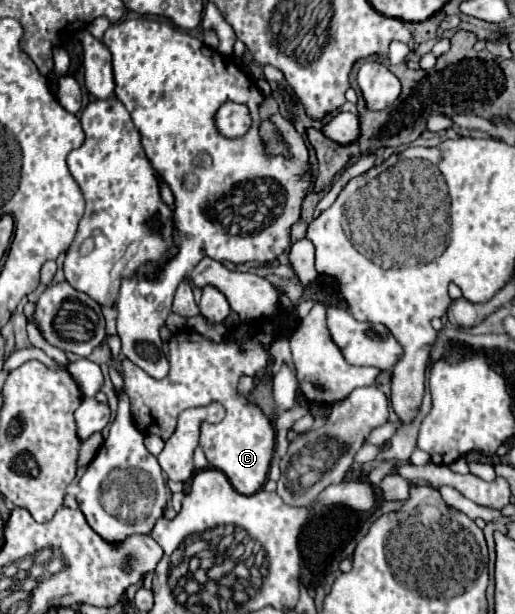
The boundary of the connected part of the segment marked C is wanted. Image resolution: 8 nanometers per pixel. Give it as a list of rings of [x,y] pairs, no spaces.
[[[269,320],[256,322],[263,322],[263,329],[260,330],[258,324],[246,324],[244,338],[236,338],[238,332],[232,330],[221,343],[212,342],[194,330],[176,332],[170,338],[170,372],[162,380],[154,380],[128,358],[122,360],[120,372],[124,380],[124,392],[132,404],[132,420],[136,428],[142,434],[148,434],[150,430],[158,432],[164,442],[174,434],[178,414],[182,410],[220,402],[226,408],[226,416],[218,424],[200,424],[200,446],[210,466],[224,472],[234,490],[246,496],[264,486],[276,436],[270,418],[248,400],[248,394],[238,394],[240,376],[254,378],[256,372],[268,364],[270,344],[278,334],[278,328]]]

